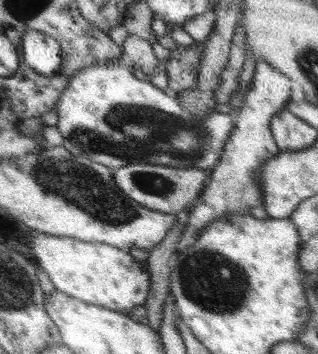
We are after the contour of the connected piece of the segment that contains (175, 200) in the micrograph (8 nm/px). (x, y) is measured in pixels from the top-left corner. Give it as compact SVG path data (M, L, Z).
M133 163L113 170L113 180L129 198L145 208L174 215L200 198L208 179L207 172L203 169L175 168L151 163Z

